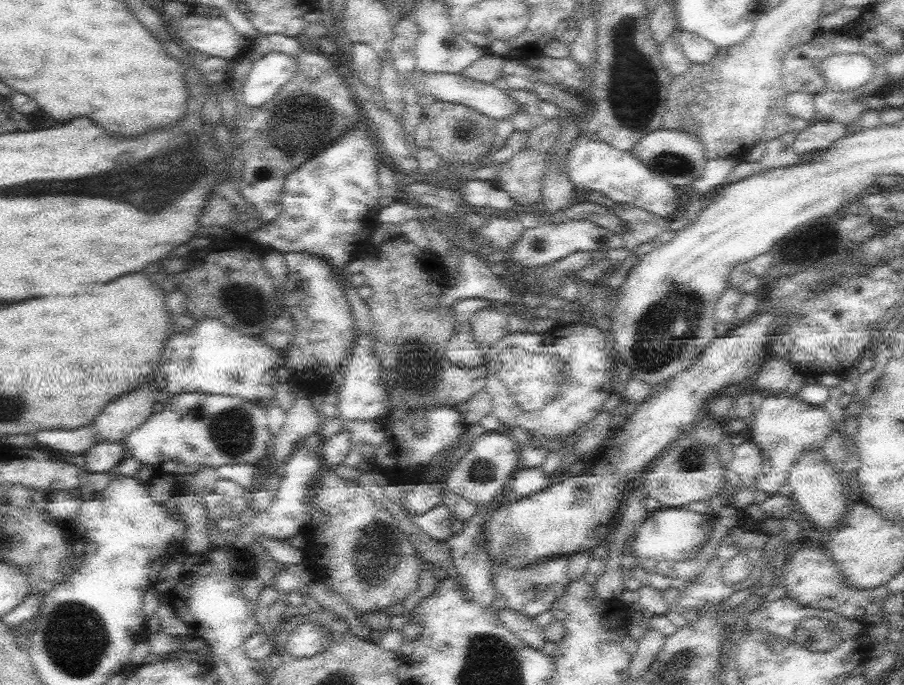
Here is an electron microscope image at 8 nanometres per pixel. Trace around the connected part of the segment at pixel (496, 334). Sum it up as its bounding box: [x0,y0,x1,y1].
[469,308,509,348]

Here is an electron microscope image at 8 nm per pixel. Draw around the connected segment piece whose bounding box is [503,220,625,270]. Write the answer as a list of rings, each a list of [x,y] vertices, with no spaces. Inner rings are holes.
[[[567,220],[561,224],[549,224],[543,222],[541,226],[529,228],[523,232],[521,240],[515,244],[511,254],[503,254],[505,260],[521,264],[525,270],[529,268],[539,268],[545,264],[553,264],[557,260],[561,260],[567,254],[573,252],[603,252],[603,250],[611,250],[611,248],[621,248],[625,244],[623,236],[615,236],[611,234],[607,228],[601,228],[589,220]]]

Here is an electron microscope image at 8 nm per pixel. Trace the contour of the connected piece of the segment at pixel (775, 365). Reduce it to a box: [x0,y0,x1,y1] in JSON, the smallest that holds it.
[755,356,793,396]

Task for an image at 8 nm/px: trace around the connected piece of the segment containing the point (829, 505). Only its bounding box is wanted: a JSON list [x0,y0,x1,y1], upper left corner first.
[787,444,847,528]

